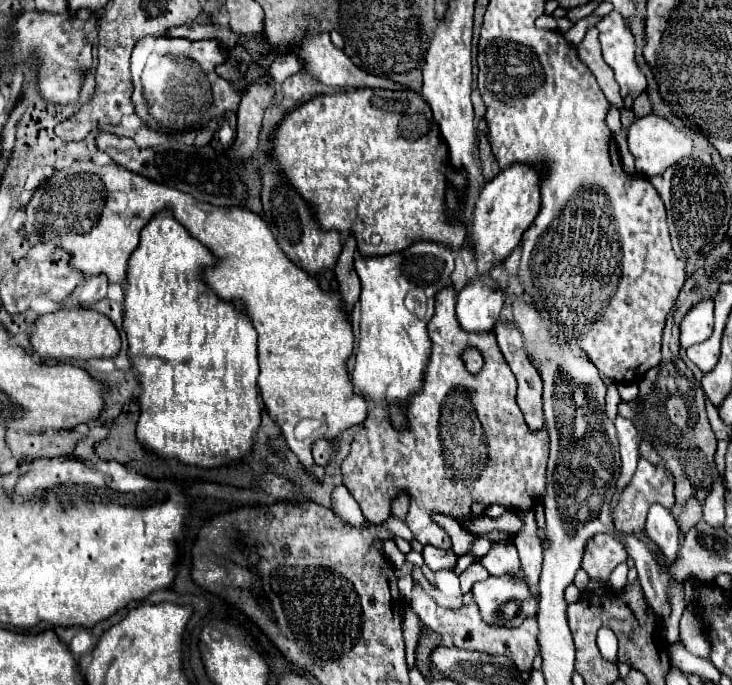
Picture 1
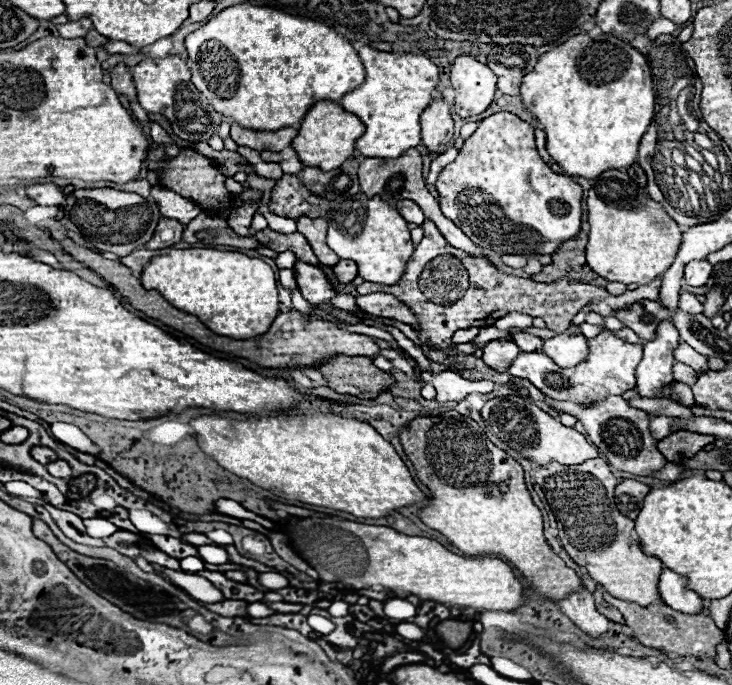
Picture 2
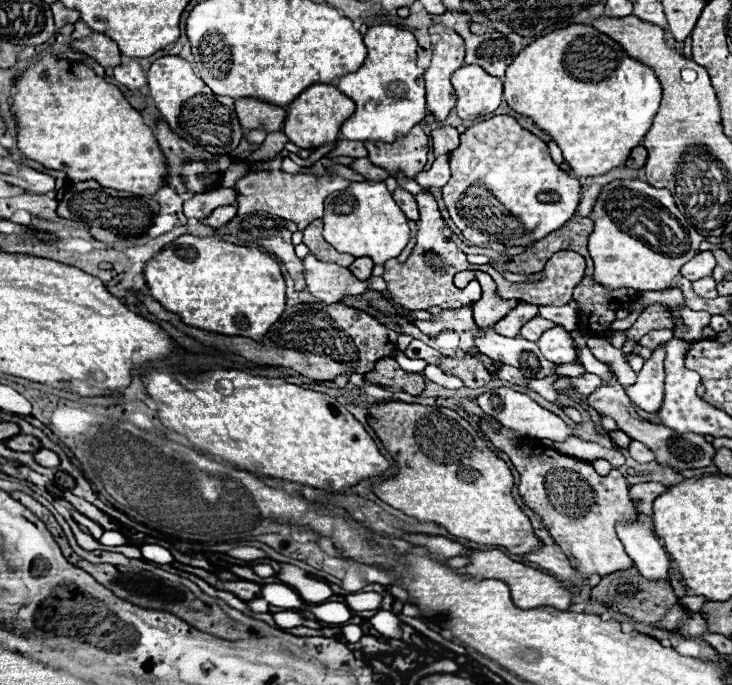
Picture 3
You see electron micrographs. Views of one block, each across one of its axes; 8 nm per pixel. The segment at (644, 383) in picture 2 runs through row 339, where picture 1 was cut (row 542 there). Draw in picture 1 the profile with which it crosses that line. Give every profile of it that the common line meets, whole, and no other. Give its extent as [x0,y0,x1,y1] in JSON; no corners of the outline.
[646,504,678,564]

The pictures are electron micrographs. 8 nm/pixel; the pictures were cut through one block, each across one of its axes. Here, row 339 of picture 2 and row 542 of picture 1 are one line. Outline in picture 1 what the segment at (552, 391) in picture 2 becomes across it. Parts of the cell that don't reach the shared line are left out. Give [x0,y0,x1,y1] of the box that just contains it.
[584,534,628,580]

